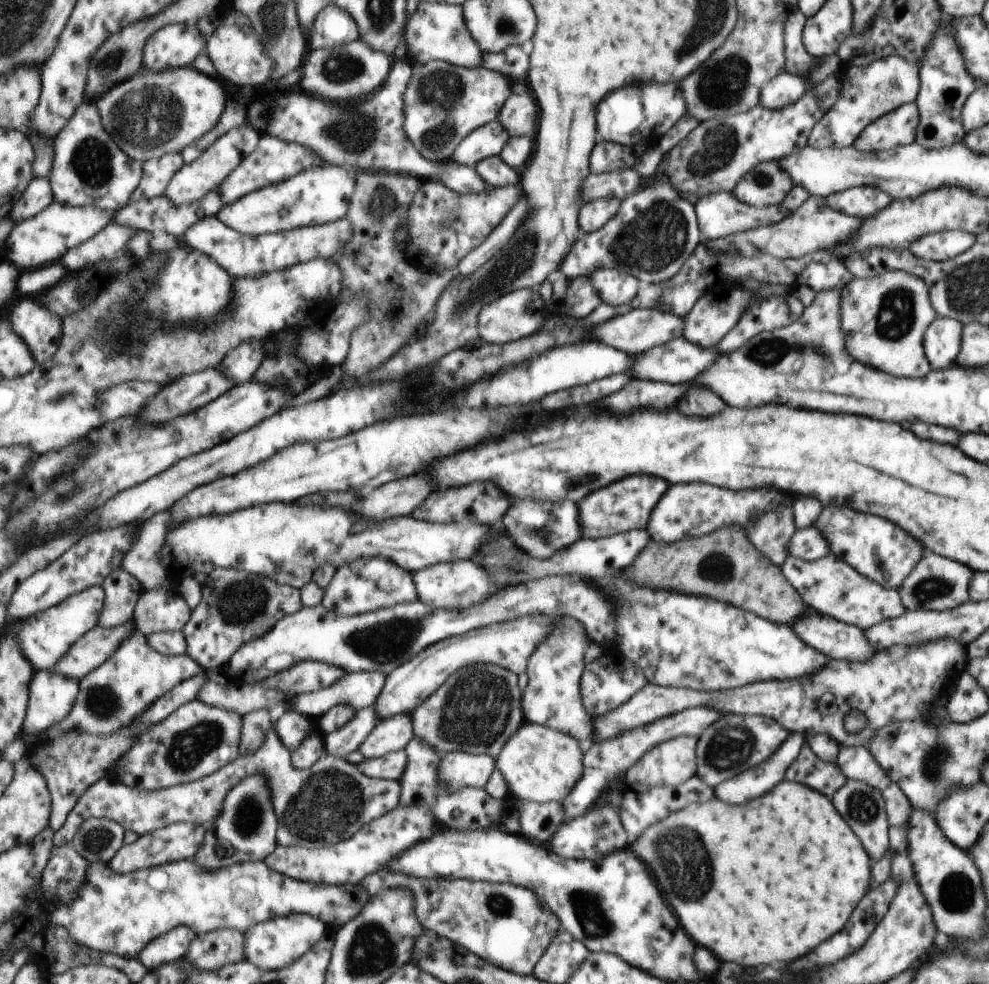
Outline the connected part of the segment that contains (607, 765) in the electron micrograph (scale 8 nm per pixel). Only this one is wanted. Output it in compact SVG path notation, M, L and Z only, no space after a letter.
M708 705L692 707L672 716L658 719L652 724L635 728L633 731L628 731L618 738L599 743L590 743L583 751L582 776L579 778L578 783L574 785L574 788L571 788L571 792L560 803L563 808L563 816L567 819L574 819L584 814L595 803L595 800L602 796L602 793L611 789L613 782L617 782L617 780L623 781L627 770L637 760L641 759L641 756L645 756L651 748L655 748L657 744L680 735L700 736L720 717L720 712Z

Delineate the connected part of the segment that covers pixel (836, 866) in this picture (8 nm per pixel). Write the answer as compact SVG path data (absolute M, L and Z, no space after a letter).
M786 779L779 782L771 792L765 792L759 798L749 800L739 806L725 804L713 796L707 802L689 804L687 808L671 812L663 820L649 825L649 828L629 848L631 848L631 852L635 852L635 856L639 856L639 860L643 860L647 864L647 868L651 868L663 896L667 896L667 900L671 900L671 908L675 908L675 912L679 912L679 920L683 920L683 928L687 928L687 932L691 932L691 936L695 936L695 940L699 940L699 944L705 946L707 950L711 950L719 960L735 962L743 968L749 968L749 966L755 968L761 964L767 966L773 962L789 964L795 958L813 950L819 942L827 940L829 936L833 936L835 932L839 932L843 928L851 910L854 911L862 901L861 896L865 894L867 882L871 880L868 855L865 854L865 850L863 850L859 838L853 834L853 830L835 812L831 802L825 796L821 796L819 792L807 788L807 785L803 786L795 781L787 782Z

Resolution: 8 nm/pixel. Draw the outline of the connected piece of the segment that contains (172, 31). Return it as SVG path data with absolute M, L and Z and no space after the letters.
M177 23L169 24L155 32L143 54L144 67L146 70L162 72L168 69L193 67L195 60L207 50L208 41L201 34L197 24L194 23Z

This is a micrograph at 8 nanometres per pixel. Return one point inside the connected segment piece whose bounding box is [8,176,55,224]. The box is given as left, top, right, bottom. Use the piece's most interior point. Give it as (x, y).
(39, 195)

